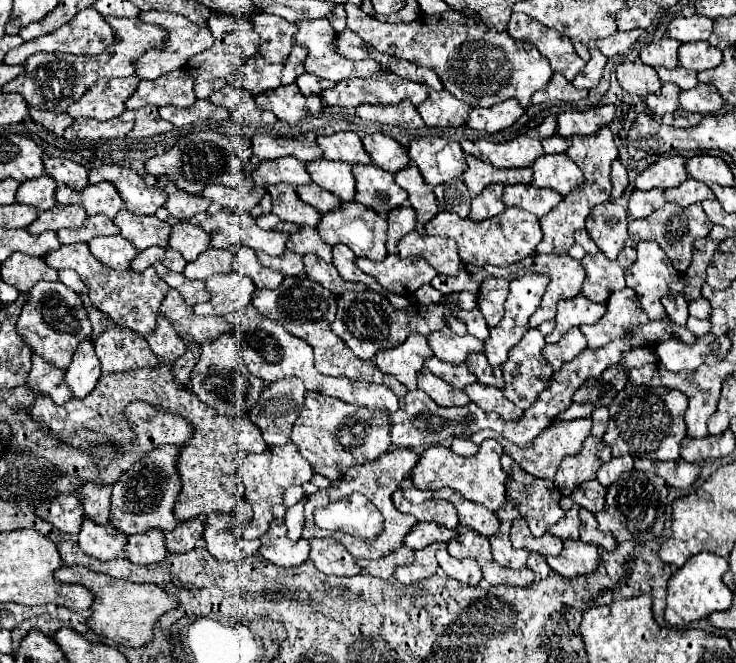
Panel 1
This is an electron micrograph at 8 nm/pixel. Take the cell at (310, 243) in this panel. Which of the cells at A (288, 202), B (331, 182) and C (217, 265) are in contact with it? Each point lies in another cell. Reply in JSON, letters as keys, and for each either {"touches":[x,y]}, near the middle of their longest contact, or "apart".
{"A":{"touches":[308,225]},"B":"apart","C":"apart"}

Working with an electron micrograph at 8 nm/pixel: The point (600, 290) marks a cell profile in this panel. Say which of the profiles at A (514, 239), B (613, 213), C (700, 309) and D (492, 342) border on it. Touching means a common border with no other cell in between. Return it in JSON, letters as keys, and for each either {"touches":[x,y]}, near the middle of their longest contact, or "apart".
{"A":"apart","B":{"touches":[610,258]},"C":"apart","D":"apart"}

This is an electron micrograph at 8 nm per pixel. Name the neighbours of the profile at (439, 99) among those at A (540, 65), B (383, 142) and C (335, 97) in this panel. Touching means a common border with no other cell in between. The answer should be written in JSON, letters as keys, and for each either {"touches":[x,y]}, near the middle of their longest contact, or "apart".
{"A":{"touches":[457,98]},"B":"apart","C":{"touches":[423,100]}}

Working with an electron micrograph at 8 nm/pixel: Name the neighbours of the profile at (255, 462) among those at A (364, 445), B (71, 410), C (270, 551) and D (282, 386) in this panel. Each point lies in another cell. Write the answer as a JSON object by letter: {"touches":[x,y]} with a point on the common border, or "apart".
{"A":{"touches":[302,455]},"B":{"touches":[241,465]},"C":{"touches":[267,529]},"D":{"touches":[277,445]}}

